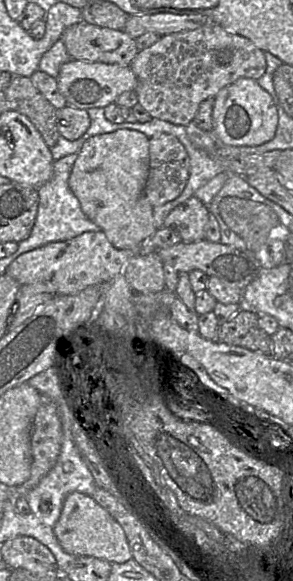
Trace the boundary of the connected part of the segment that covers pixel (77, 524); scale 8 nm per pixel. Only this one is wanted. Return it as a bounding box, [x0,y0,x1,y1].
[54,492,132,563]

